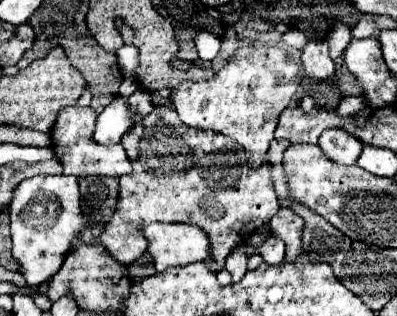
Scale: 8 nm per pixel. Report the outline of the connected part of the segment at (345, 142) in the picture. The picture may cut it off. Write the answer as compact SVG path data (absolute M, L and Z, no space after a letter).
M331 127L323 131L319 137L319 147L329 159L343 165L353 165L361 155L361 141L349 131L343 131L343 127Z

